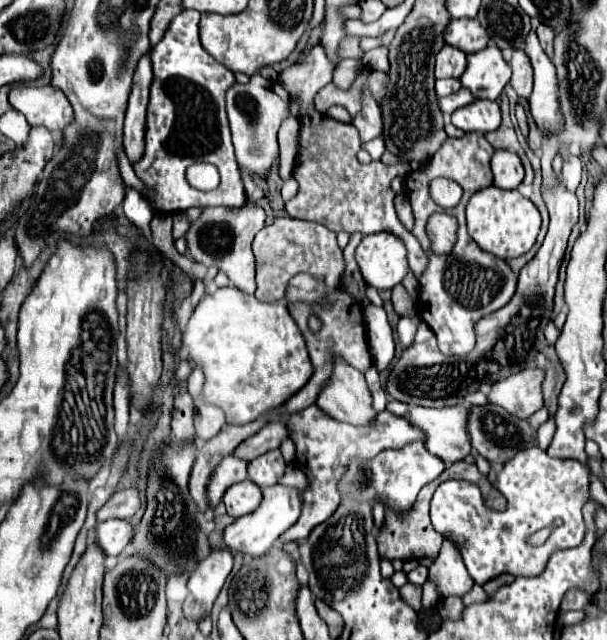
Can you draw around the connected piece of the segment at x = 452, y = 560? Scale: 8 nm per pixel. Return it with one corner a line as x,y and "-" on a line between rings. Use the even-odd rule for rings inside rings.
449,540
443,542
437,560
433,560
429,568
429,576
439,582
441,596
451,596
451,594
463,596
473,586
473,578
469,576
461,554
455,550
455,546

